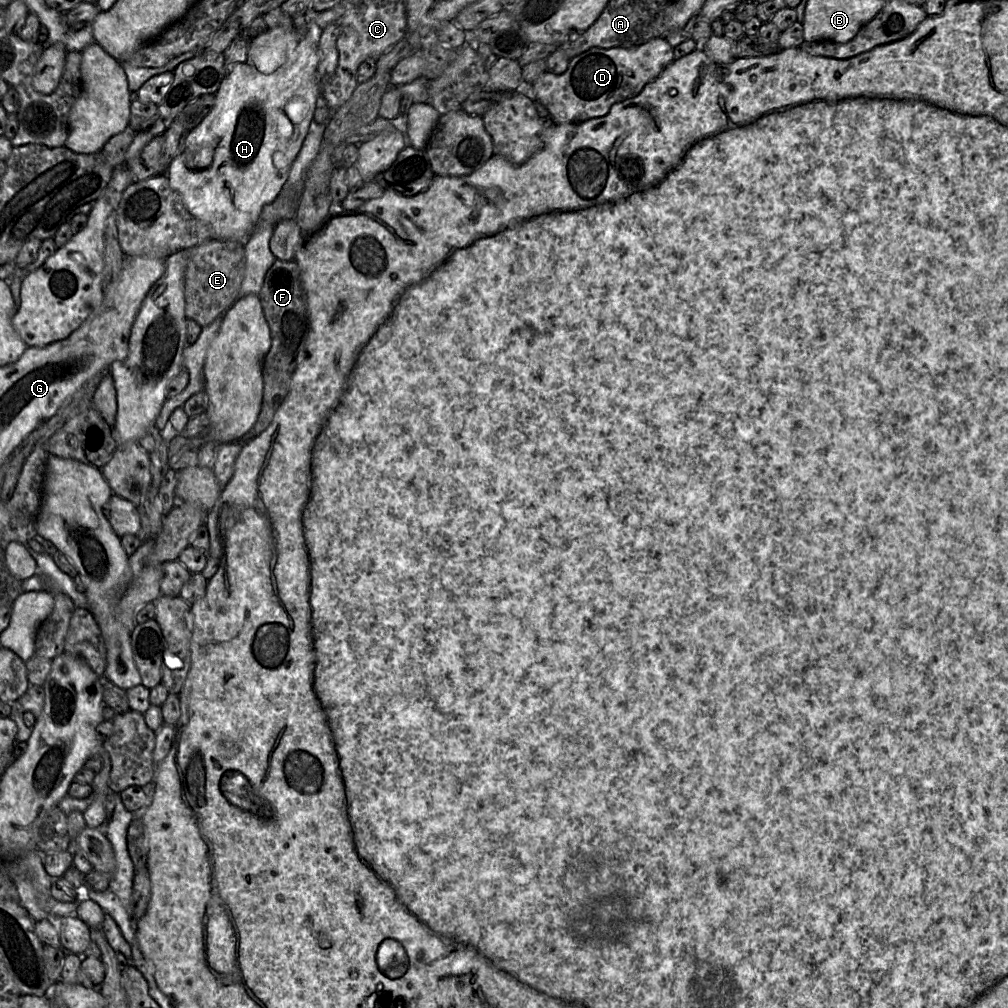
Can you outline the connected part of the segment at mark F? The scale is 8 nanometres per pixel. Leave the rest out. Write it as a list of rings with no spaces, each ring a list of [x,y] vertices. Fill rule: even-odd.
[[[278,260],[267,271],[262,288],[258,294],[262,310],[271,333],[271,347],[263,360],[263,399],[256,423],[251,430],[238,441],[246,443],[264,431],[287,397],[292,376],[301,361],[309,331],[309,313],[305,291],[301,280],[301,271],[296,261]]]

